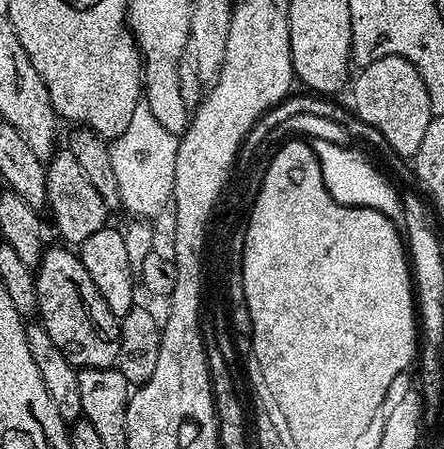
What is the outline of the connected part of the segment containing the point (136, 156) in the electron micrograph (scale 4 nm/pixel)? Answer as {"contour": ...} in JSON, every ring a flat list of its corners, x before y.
{"contour":[[158,128,157,133,130,131,119,139,121,149,110,148,111,167,115,167,115,179,119,182,119,195,124,212,137,219,154,219,170,208,175,183,175,155,178,134]]}

